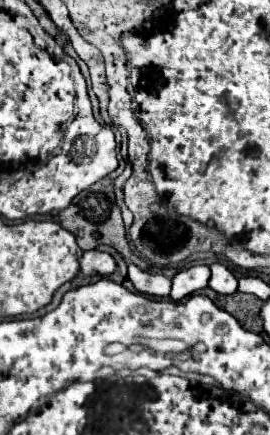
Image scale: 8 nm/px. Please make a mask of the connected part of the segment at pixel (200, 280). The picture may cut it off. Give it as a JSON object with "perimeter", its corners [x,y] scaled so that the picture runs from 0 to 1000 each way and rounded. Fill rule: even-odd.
{"perimeter":[[[722,609],[685,623],[663,623],[641,637],[641,664],[633,664],[633,687],[670,692],[744,664],[767,660],[774,646],[774,614],[767,609]]]}

